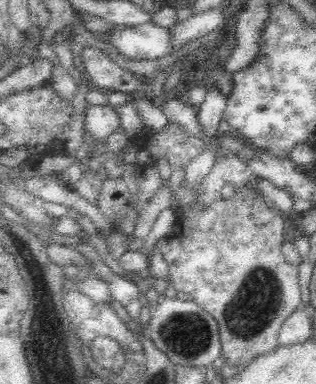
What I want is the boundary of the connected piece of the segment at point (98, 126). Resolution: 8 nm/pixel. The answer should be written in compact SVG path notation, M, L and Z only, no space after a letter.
M111 104L107 105L90 105L85 113L83 120L83 130L87 130L92 140L98 140L101 143L113 134L119 128L119 113Z

